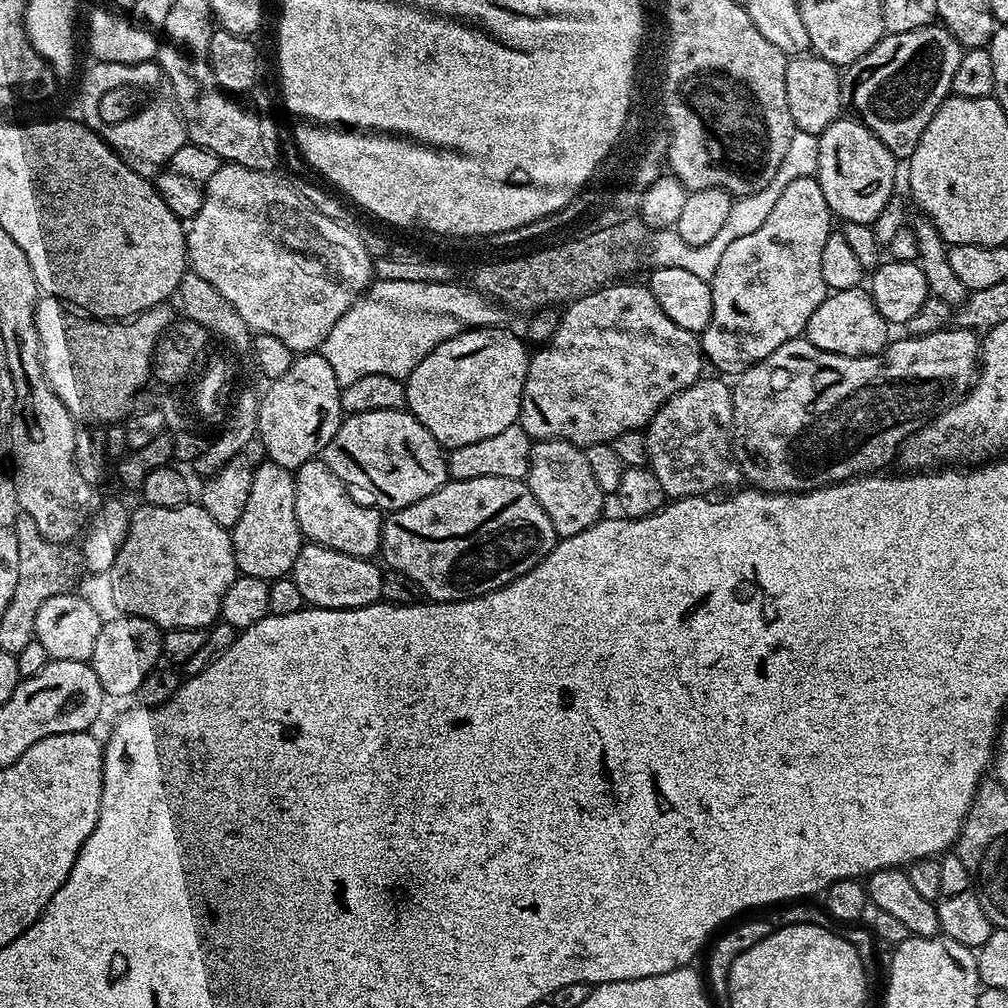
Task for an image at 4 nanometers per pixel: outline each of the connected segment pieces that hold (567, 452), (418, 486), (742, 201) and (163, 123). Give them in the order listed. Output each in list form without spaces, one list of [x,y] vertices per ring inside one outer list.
[[[565,440],[535,441],[526,483],[534,498],[538,498],[538,506],[542,506],[550,522],[554,522],[557,537],[582,534],[582,530],[594,526],[605,515],[606,493],[594,479],[590,462],[586,462],[584,448],[579,444],[571,444]]]
[[[370,410],[366,414],[345,415],[338,434],[324,447],[322,459],[343,484],[357,493],[365,492],[367,499],[381,510],[410,506],[434,494],[450,479],[445,449],[407,410]]]
[[[796,131],[790,140],[789,149],[782,158],[782,163],[778,168],[778,173],[771,180],[770,185],[752,195],[741,196],[733,201],[730,215],[726,218],[725,225],[718,230],[717,237],[700,247],[690,246],[689,243],[676,232],[674,228],[655,229],[649,235],[646,245],[647,255],[668,256],[667,263],[674,267],[681,267],[690,270],[694,274],[697,282],[711,282],[714,278],[714,270],[718,270],[718,261],[722,258],[722,253],[730,246],[735,239],[742,238],[760,229],[762,223],[766,222],[766,217],[774,210],[774,205],[778,202],[778,197],[782,190],[794,180],[794,178],[813,176],[818,166],[820,157],[820,140],[816,135],[808,134],[805,131]]]
[[[101,60],[93,63],[93,68],[84,76],[84,85],[80,88],[80,108],[84,111],[83,123],[87,124],[94,132],[99,132],[100,137],[108,143],[117,154],[138,174],[155,178],[161,170],[174,158],[178,150],[188,140],[188,129],[184,127],[184,117],[171,103],[156,100],[149,108],[120,120],[117,124],[104,124],[100,117],[100,99],[111,88],[119,84],[156,84],[162,80],[159,63],[147,60],[141,64],[123,64],[122,62],[106,62]]]

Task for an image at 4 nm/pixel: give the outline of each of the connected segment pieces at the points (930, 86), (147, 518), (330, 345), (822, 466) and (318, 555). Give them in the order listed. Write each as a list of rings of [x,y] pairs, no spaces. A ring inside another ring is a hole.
[[[939,22],[922,26],[918,30],[905,32],[889,32],[878,41],[873,48],[858,62],[847,65],[842,72],[842,84],[846,89],[846,100],[858,117],[861,124],[866,125],[875,136],[890,150],[897,161],[907,161],[914,154],[914,146],[918,146],[918,138],[922,138],[922,130],[930,126],[930,118],[934,118],[942,102],[948,99],[954,82],[954,70],[958,70],[958,62],[962,62],[965,49],[950,34],[950,30]]]
[[[189,502],[177,508],[144,504],[131,513],[129,532],[110,571],[112,600],[126,616],[137,616],[154,622],[162,630],[170,628],[203,628],[216,624],[220,603],[236,580],[238,569],[229,529],[218,526],[199,503]]]
[[[377,279],[360,299],[334,322],[334,330],[326,334],[319,346],[320,355],[330,362],[334,369],[334,378],[343,386],[350,382],[358,382],[358,378],[366,378],[366,374],[390,374],[394,378],[404,380],[442,342],[454,338],[469,328],[496,326],[501,323],[505,309],[493,302],[475,287],[463,288],[460,282],[435,284],[434,282],[384,281]]]
[[[949,326],[940,332],[926,334],[925,336],[905,335],[904,340],[893,339],[887,348],[873,356],[843,356],[826,350],[818,350],[806,338],[797,338],[778,346],[770,358],[762,358],[754,366],[739,373],[737,384],[732,388],[732,422],[731,435],[734,437],[734,455],[736,465],[740,468],[741,477],[751,487],[761,492],[809,492],[815,488],[823,488],[825,484],[841,484],[844,480],[854,480],[857,476],[875,473],[884,470],[888,463],[897,459],[900,445],[908,441],[908,437],[933,416],[956,403],[962,396],[967,396],[972,385],[975,384],[980,363],[980,350],[982,340],[973,329]]]
[[[304,542],[298,558],[294,558],[290,579],[294,586],[298,586],[305,605],[313,608],[361,608],[379,604],[382,600],[384,572],[379,563],[372,563],[376,562],[362,556],[342,554],[321,544]]]

